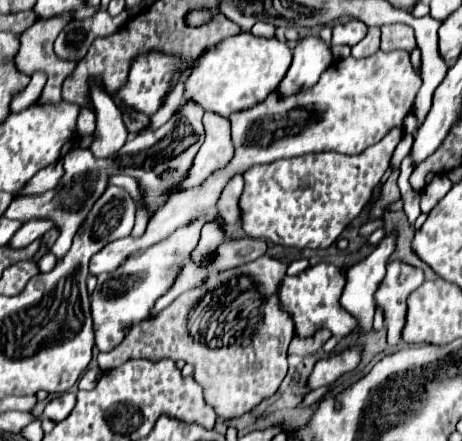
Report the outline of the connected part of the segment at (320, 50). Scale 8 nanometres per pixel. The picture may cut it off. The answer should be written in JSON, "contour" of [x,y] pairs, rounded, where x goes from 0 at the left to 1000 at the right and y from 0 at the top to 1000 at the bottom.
{"contour":[[[662,79],[636,107],[632,147],[610,179],[602,206],[619,206],[619,215],[628,215],[636,206],[680,193],[719,138],[719,111],[693,84]]]}

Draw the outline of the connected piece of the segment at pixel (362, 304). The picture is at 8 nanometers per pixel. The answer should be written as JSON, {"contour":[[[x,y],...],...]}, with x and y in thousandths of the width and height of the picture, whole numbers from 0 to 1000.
{"contour":[[[857,524],[835,533],[814,565],[779,596],[753,610],[753,642],[740,664],[740,696],[758,705],[775,728],[784,751],[805,746],[805,719],[810,719],[810,660],[818,655],[818,637],[827,624],[835,624],[835,592],[857,565]]]}

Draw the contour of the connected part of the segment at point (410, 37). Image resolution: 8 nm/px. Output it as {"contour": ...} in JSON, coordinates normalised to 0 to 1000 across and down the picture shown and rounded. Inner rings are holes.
{"contour":[[[870,52],[853,57],[831,57],[827,61],[827,116],[848,116],[848,111],[879,111],[892,116],[900,102],[896,88],[896,66]]]}

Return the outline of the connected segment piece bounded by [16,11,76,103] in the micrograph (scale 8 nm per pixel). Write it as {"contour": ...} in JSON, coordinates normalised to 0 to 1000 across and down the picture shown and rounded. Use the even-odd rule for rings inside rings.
{"contour":[[[139,25],[121,39],[108,39],[108,43],[82,43],[82,52],[74,52],[74,61],[56,66],[48,79],[43,79],[43,116],[35,125],[35,152],[56,166],[56,170],[69,170],[74,161],[95,161],[104,170],[104,188],[87,215],[87,229],[113,229],[113,234],[126,234],[134,229],[130,220],[130,202],[134,202],[134,184],[143,179],[143,170],[152,170],[152,161],[160,161],[165,143],[160,138],[134,138],[121,129],[121,120],[113,116],[113,102],[126,84],[126,75],[139,66],[143,52],[152,52],[160,43],[160,25]]]}

